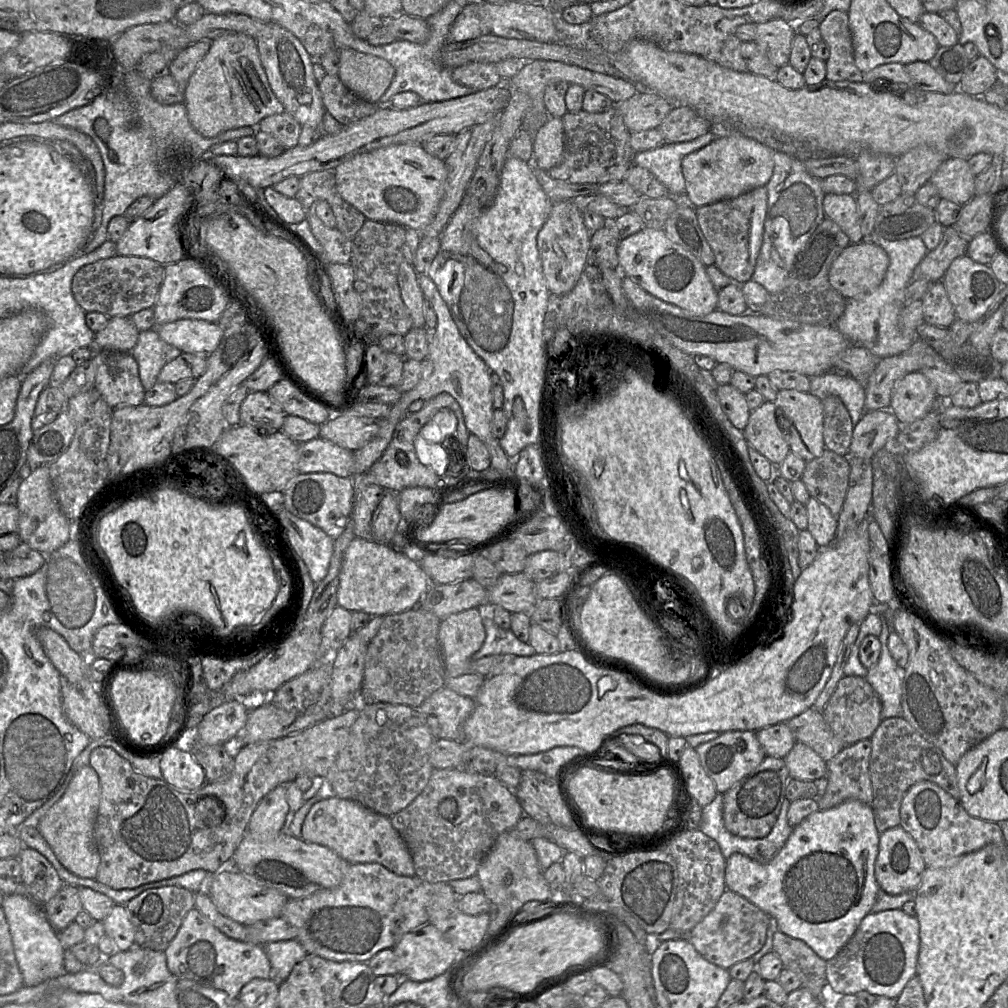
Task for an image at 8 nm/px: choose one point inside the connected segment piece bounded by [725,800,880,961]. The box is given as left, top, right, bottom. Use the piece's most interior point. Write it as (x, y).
(819, 887)

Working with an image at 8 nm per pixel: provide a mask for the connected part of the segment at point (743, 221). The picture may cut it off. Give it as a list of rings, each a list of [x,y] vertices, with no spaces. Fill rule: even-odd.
[[[766,186],[749,190],[742,195],[696,208],[699,226],[710,245],[715,266],[739,284],[751,280],[763,241],[767,212]]]

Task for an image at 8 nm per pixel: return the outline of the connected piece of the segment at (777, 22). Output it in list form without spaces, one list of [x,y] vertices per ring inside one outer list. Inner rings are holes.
[[[782,18],[758,23],[755,43],[769,61],[780,68],[789,63],[795,26]]]

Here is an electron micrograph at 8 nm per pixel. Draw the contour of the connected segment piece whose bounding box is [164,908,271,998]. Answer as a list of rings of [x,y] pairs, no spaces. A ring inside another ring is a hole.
[[[196,908],[184,917],[182,924],[168,947],[164,951],[169,972],[179,979],[187,979],[202,986],[224,991],[231,998],[237,998],[244,985],[255,978],[271,977],[271,965],[261,945],[248,944],[233,940],[215,928]]]

